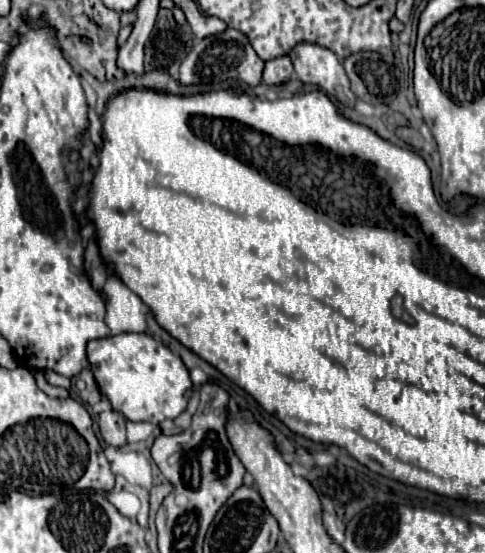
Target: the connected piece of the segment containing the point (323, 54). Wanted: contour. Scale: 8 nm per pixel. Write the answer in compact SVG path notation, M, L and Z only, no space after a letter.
M300 42L290 50L288 56L294 64L298 80L304 84L316 84L332 96L336 96L336 88L342 88L342 96L346 98L344 104L354 106L356 98L350 90L350 80L332 50L312 42Z

